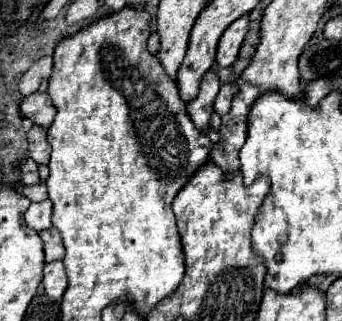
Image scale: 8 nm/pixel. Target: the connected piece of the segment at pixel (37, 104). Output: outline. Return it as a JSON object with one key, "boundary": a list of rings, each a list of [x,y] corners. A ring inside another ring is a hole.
{"boundary":[[[33,93],[21,101],[21,115],[43,129],[47,129],[53,123],[55,113],[57,109],[53,107],[47,93]]]}

